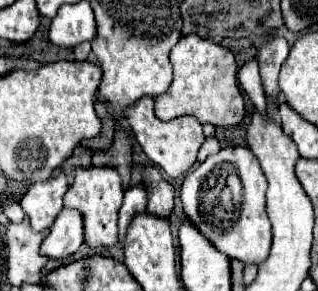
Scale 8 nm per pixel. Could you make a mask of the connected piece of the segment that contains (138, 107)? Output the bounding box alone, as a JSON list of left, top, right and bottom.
[123,98,205,178]

